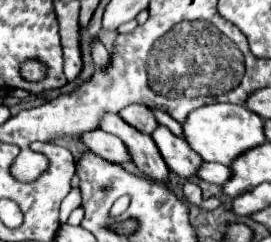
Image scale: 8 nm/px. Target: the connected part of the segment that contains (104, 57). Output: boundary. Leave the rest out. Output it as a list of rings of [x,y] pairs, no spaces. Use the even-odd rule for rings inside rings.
[[[94,42],[92,46],[92,56],[94,56],[94,62],[100,64],[100,68],[106,68],[110,64],[110,52],[102,46],[102,42]]]

